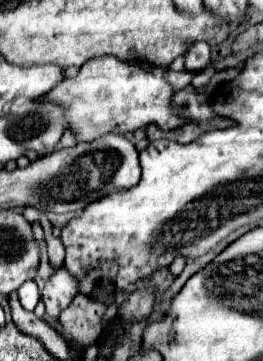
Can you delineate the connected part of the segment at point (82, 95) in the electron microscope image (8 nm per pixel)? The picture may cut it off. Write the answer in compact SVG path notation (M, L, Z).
M95 57L89 59L77 75L67 77L57 87L51 89L43 99L53 103L63 103L67 109L69 129L77 133L79 141L93 141L107 133L127 133L151 123L159 125L163 131L179 129L187 119L171 115L173 87L165 79L165 71L159 67L147 67L139 63L127 63L117 57Z

